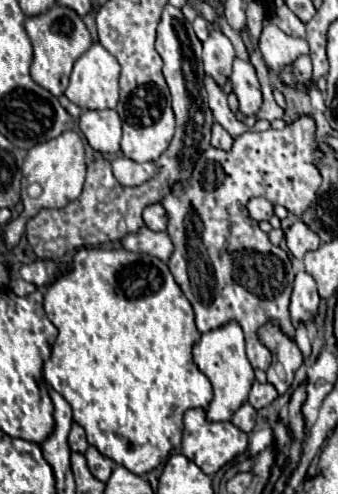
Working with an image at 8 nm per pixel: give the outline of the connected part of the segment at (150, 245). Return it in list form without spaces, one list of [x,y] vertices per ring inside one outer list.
[[[147,226],[139,228],[139,232],[135,232],[135,234],[127,234],[121,240],[121,246],[129,252],[149,254],[163,262],[167,262],[173,252],[173,244],[171,244],[169,236],[165,232],[151,232]]]

